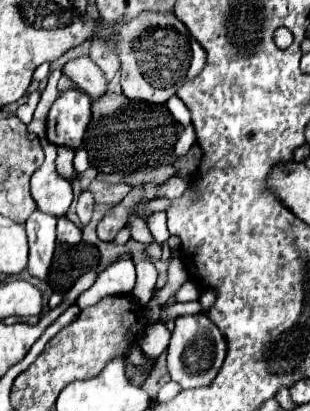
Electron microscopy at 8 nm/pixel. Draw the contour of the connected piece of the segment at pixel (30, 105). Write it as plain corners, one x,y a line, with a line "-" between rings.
34,92
34,94
30,94
28,102
22,104
22,106
16,110
16,116
18,116
24,124
30,124
30,122
32,122
32,114
34,114
34,110
36,110
38,100
40,100
40,92

